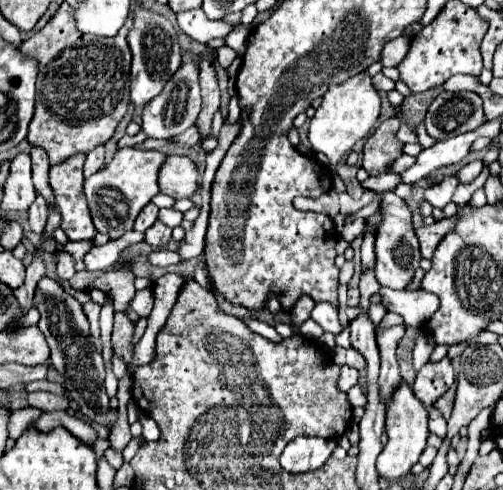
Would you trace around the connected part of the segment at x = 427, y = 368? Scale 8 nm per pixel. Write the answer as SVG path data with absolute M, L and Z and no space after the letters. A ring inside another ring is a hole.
M448 356L440 362L428 362L420 368L414 382L414 394L424 406L432 406L454 382L454 368Z

